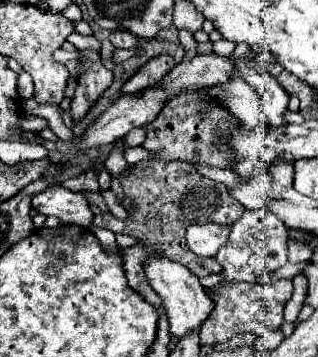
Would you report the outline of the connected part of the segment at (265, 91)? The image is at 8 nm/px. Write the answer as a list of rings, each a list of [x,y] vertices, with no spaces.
[[[251,53],[245,59],[237,59],[239,71],[241,71],[243,79],[259,91],[261,103],[263,103],[263,113],[265,113],[267,121],[271,125],[281,125],[283,113],[287,111],[287,103],[289,103],[289,93],[277,83],[275,77],[259,73],[253,67],[247,67],[249,61],[255,61],[255,53]]]

